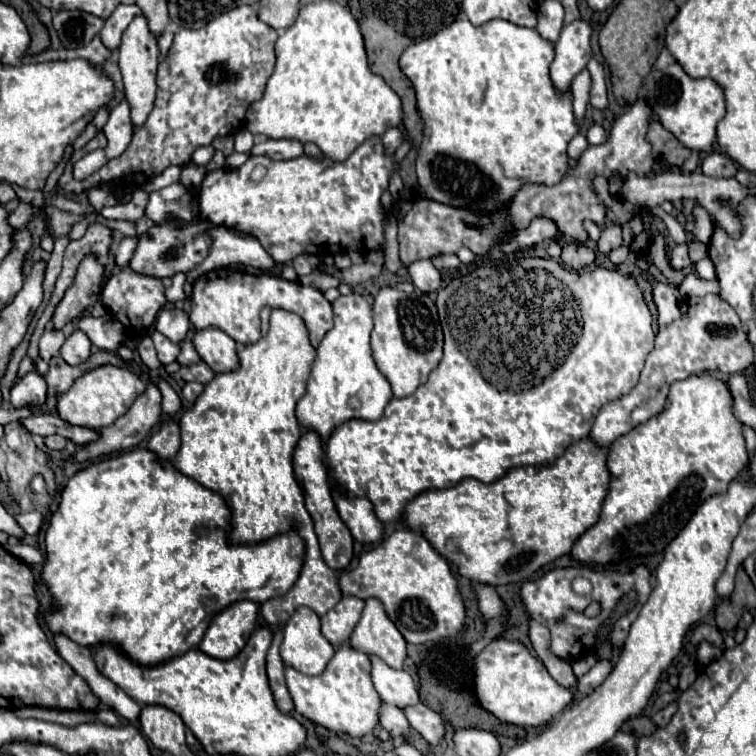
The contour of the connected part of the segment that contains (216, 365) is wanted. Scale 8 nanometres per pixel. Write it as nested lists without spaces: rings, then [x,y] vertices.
[[[209,327],[195,333],[193,339],[197,353],[201,359],[215,371],[215,373],[227,373],[239,369],[239,357],[237,357],[237,343],[223,331]]]

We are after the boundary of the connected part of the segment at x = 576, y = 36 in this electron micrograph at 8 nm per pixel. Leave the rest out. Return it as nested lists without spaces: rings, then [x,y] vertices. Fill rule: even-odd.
[[[573,21],[563,27],[555,43],[555,59],[551,63],[551,81],[559,93],[571,91],[571,81],[585,69],[591,53],[591,27],[587,21]]]

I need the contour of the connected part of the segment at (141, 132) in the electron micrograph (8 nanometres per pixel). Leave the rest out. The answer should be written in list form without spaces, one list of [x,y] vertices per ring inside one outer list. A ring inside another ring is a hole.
[[[249,5],[219,15],[203,29],[179,29],[167,57],[159,65],[155,105],[147,121],[133,131],[133,139],[123,155],[111,159],[85,181],[75,181],[71,169],[83,157],[83,151],[87,153],[107,145],[105,133],[99,131],[83,149],[73,151],[57,185],[65,193],[83,193],[107,181],[143,185],[169,165],[191,163],[191,153],[197,147],[211,145],[217,135],[229,135],[243,127],[249,105],[261,99],[267,79],[273,73],[275,41],[277,31],[259,21],[257,9]]]

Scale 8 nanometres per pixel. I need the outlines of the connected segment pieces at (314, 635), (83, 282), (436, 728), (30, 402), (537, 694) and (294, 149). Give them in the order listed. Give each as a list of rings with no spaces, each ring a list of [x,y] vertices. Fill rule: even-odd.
[[[299,607],[283,629],[283,663],[305,675],[321,675],[333,655],[333,645],[319,631],[317,613],[309,607]]]
[[[85,257],[81,261],[81,267],[77,269],[73,285],[69,287],[69,291],[65,291],[65,297],[55,307],[53,327],[63,329],[65,323],[71,323],[87,307],[91,307],[99,299],[101,283],[103,283],[103,267],[97,263],[97,259]]]
[[[419,703],[419,705],[407,707],[405,715],[407,715],[411,727],[423,739],[427,739],[431,745],[439,745],[441,739],[445,737],[445,721],[443,721],[443,717],[437,711],[429,709],[427,705]]]
[[[31,371],[27,373],[21,383],[17,383],[11,389],[11,407],[21,409],[21,407],[35,407],[45,403],[45,393],[47,393],[47,383],[45,379]]]
[[[501,639],[497,643],[489,643],[489,647],[485,647],[473,663],[477,667],[475,687],[481,707],[505,723],[541,727],[573,703],[573,693],[567,687],[561,687],[521,641]]]
[[[267,139],[263,143],[257,143],[251,149],[253,155],[267,155],[271,159],[295,159],[301,157],[303,151],[303,143],[295,141],[295,139]]]

